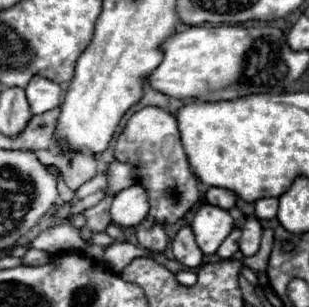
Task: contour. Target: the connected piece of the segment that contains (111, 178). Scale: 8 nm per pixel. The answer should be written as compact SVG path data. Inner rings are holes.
M118 161L110 163L106 169L106 175L108 175L108 185L106 185L104 193L108 197L112 197L118 191L136 183L136 175L130 171L130 167L126 167L126 163L118 163Z

